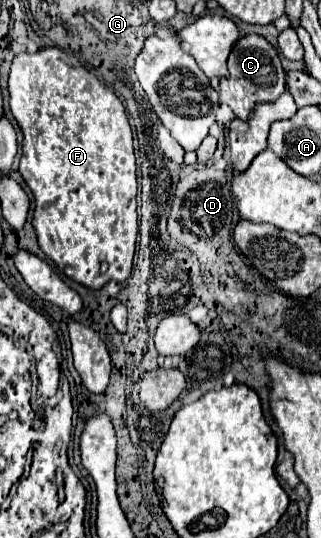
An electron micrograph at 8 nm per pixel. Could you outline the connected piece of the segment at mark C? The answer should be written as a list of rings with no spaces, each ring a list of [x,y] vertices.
[[[244,35],[232,49],[230,59],[228,59],[228,79],[226,85],[222,87],[222,99],[230,105],[234,115],[238,119],[248,119],[250,111],[254,109],[256,103],[264,101],[274,101],[278,95],[286,91],[286,73],[280,65],[280,57],[276,49],[260,35]]]

